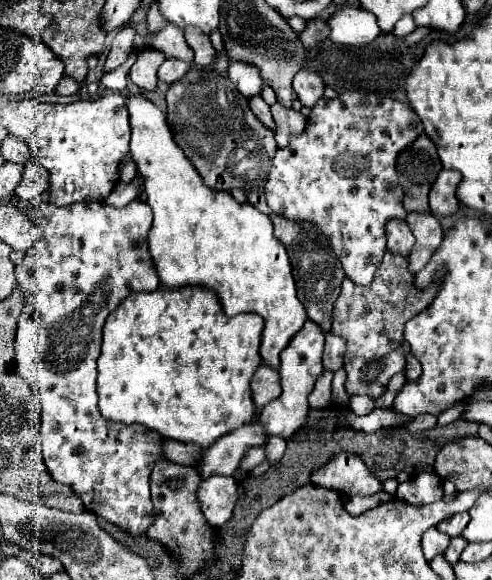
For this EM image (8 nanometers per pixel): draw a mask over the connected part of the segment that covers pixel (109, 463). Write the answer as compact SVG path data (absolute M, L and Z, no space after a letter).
M40 200L40 216L42 216L42 236L34 242L34 246L26 252L22 264L18 264L16 278L18 278L18 288L22 288L26 304L22 308L22 314L18 318L18 330L16 330L16 370L24 378L28 386L32 388L32 398L36 406L42 410L40 412L40 444L42 444L42 458L44 464L48 466L50 476L64 484L70 486L72 492L76 492L82 498L82 504L86 510L90 510L96 516L106 518L108 522L116 524L120 530L124 530L130 536L146 536L150 522L154 522L154 512L152 512L152 500L150 500L150 474L154 468L154 462L162 460L162 436L154 434L154 430L146 430L146 426L122 426L120 422L106 422L98 410L98 394L96 394L96 360L100 356L100 346L102 346L102 326L108 318L108 314L132 292L140 290L154 290L158 286L158 274L154 270L154 262L148 252L148 230L152 226L152 210L146 206L144 200L132 200L124 208L112 208L106 202L74 202L70 206L54 206L46 200Z

